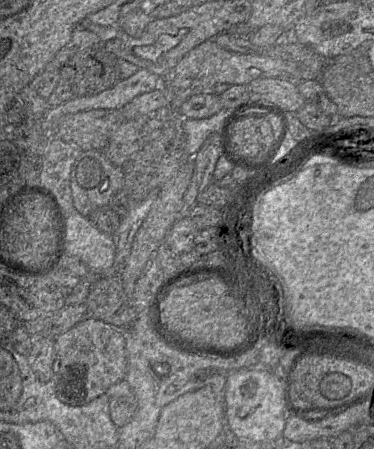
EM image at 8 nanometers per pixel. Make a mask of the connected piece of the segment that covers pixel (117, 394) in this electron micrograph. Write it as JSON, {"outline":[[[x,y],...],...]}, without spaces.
{"outline":[[[123,379],[112,385],[105,394],[109,399],[110,418],[114,425],[121,428],[128,424],[138,409],[138,402],[127,381]]]}

